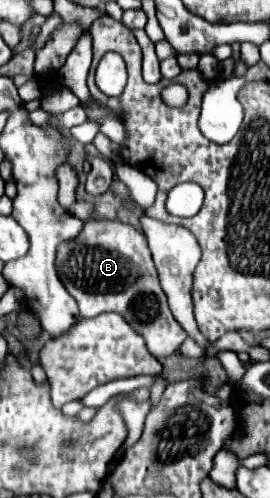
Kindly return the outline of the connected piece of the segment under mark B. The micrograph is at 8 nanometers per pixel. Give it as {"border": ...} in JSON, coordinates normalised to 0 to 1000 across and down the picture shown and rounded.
{"border":[[[326,442],[274,482],[207,502],[207,546],[237,578],[281,598],[296,635],[444,627],[504,659],[578,719],[622,719],[696,675],[622,618],[541,474],[444,442]]]}

